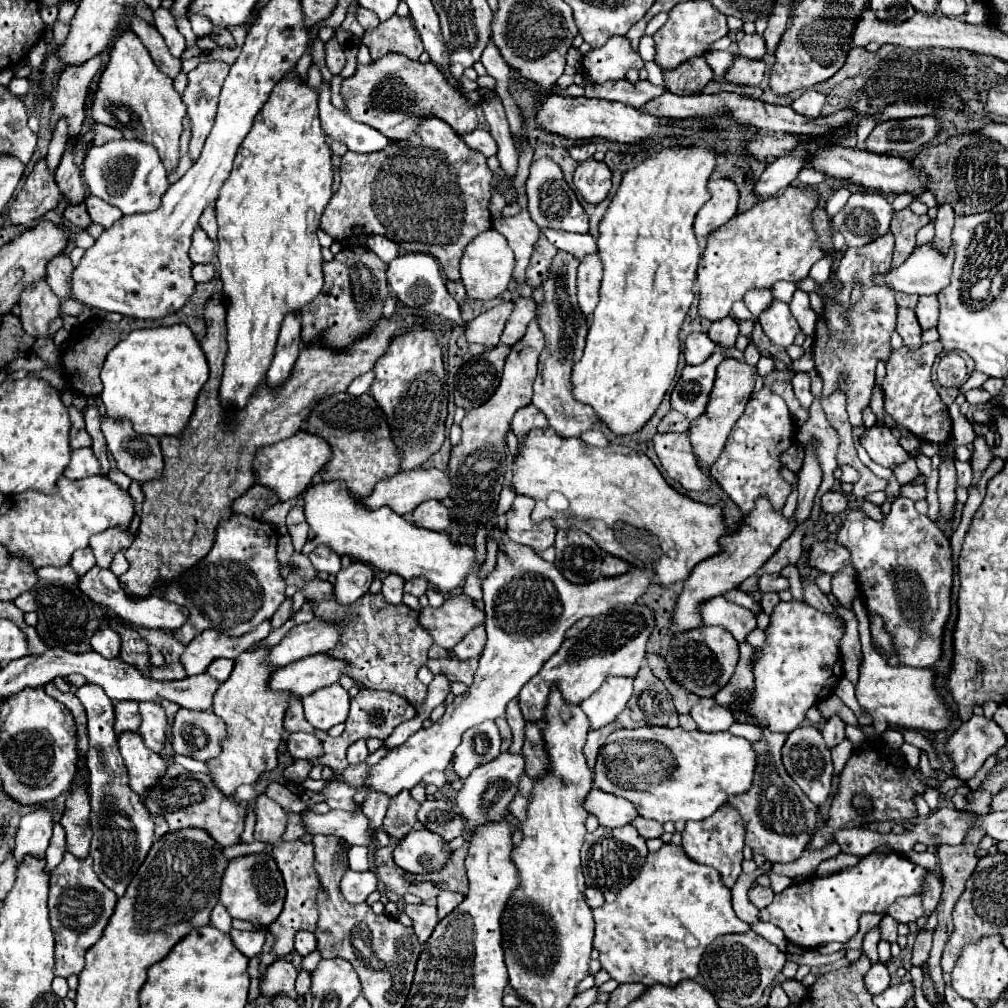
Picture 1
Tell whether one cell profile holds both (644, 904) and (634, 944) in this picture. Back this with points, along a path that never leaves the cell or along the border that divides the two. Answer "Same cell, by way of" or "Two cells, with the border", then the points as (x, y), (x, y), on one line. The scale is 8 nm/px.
Same cell, by way of (623, 930)

